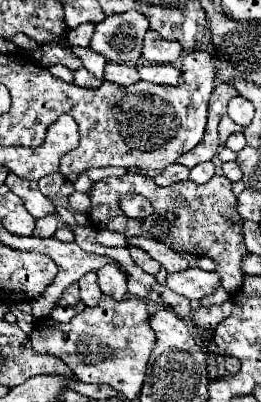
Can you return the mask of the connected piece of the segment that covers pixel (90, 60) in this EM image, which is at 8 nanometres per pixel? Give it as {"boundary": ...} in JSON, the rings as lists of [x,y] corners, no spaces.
{"boundary":[[[67,43],[67,47],[83,61],[83,67],[85,67],[87,71],[91,71],[97,79],[103,79],[103,67],[105,67],[107,59],[105,59],[101,53],[95,53],[95,51],[89,49],[89,47],[71,47],[69,43]]]}

